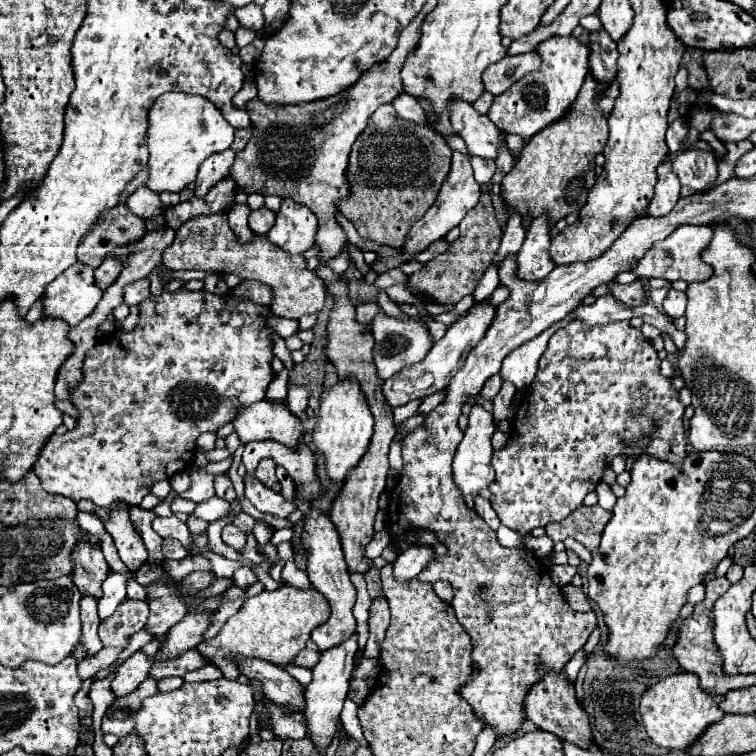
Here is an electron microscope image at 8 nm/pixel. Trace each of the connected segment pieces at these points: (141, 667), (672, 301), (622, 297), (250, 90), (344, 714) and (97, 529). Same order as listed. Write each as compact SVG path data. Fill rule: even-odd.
M136 651L130 659L126 659L124 665L118 667L116 679L112 681L112 691L116 693L116 697L124 697L134 691L148 677L152 665L152 659L142 651Z
M670 289L664 303L664 313L670 315L672 319L676 317L682 317L684 315L684 309L686 309L686 293L684 291L676 291L676 289Z
M610 281L606 283L610 295L614 295L618 301L626 303L626 305L642 305L642 299L644 299L644 289L642 289L642 283L640 281L634 281L630 285L620 285L616 281Z
M250 77L250 79L246 79L244 87L236 93L236 97L234 97L234 107L236 107L236 109L244 109L246 103L248 103L250 99L254 99L254 97L256 97L256 85L254 85L254 79Z
M346 697L342 712L340 714L343 727L349 736L357 740L362 746L367 747L369 744L366 742L363 735L357 713L357 705L351 699Z
M80 511L80 527L84 527L84 531L88 531L88 533L98 535L98 539L102 541L102 545L106 545L106 543L108 543L108 545L114 545L112 537L110 537L110 533L104 529L102 521L96 519L92 513Z

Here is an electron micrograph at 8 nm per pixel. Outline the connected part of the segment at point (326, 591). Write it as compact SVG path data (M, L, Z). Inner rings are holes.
M296 497L298 509L304 513L304 529L302 529L302 547L306 551L306 563L308 563L308 579L316 591L320 591L332 609L332 615L326 623L316 627L312 631L312 641L318 645L318 651L326 651L342 641L348 639L356 631L356 619L352 615L352 607L356 601L356 589L350 583L350 575L344 563L344 553L340 545L340 537L336 531L336 525L332 523L330 515L322 509L316 509L312 501L304 501L302 497Z

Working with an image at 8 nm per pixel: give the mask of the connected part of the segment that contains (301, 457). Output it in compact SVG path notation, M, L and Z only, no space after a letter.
M252 441L244 445L242 463L250 475L254 475L254 469L260 463L260 459L266 457L272 459L276 465L286 467L296 487L304 483L304 495L308 495L308 499L314 501L318 497L320 485L316 483L316 473L314 473L316 459L304 443L298 443L298 447L288 447L276 441Z

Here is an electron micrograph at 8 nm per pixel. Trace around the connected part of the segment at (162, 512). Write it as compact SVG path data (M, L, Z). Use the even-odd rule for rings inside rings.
M171 489L169 495L160 504L153 508L157 516L169 517L173 515L173 512L170 509L170 505L177 497L178 494Z

